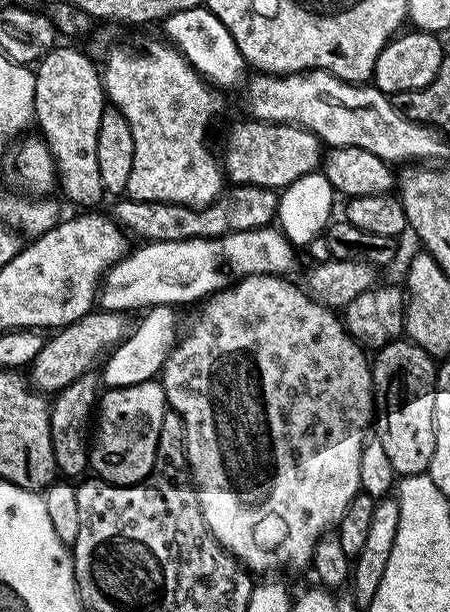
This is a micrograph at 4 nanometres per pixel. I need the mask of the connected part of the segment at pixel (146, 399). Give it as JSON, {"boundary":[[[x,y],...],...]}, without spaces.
{"boundary":[[[159,381],[104,390],[97,403],[97,430],[89,447],[90,470],[112,485],[144,482],[152,474],[161,421],[168,410],[163,384]]]}

